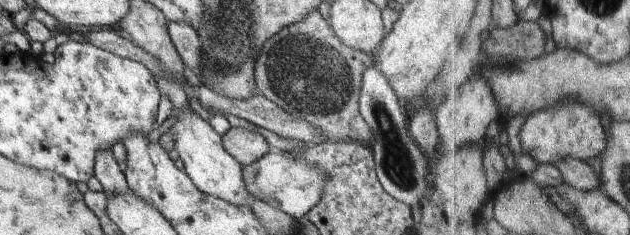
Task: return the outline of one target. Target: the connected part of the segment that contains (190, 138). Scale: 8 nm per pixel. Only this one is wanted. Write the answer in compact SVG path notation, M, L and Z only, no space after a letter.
M190 105L184 111L175 111L173 115L177 117L177 121L170 128L168 138L180 154L179 159L184 162L184 171L196 188L208 196L222 199L238 208L251 204L253 199L243 179L243 166L226 152L220 135L208 122L192 111Z

